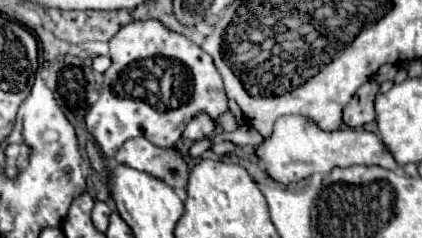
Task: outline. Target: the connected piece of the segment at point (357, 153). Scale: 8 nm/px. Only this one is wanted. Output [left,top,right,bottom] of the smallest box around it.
[255,116,399,184]

